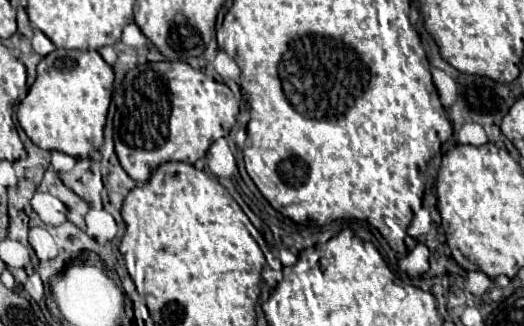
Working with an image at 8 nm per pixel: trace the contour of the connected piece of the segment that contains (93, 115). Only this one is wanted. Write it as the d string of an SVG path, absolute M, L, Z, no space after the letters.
M54 50L38 64L36 82L20 102L16 118L26 136L44 150L58 150L74 158L86 158L102 146L102 130L112 98L114 72L98 52Z

